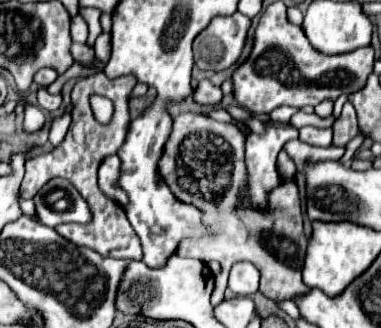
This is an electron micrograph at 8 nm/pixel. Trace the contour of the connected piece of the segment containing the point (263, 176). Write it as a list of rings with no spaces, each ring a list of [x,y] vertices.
[[[264,123],[264,133],[250,133],[246,137],[246,165],[248,165],[248,185],[252,205],[264,209],[268,203],[268,193],[282,183],[276,169],[276,157],[282,145],[298,137],[294,125],[270,125]]]

